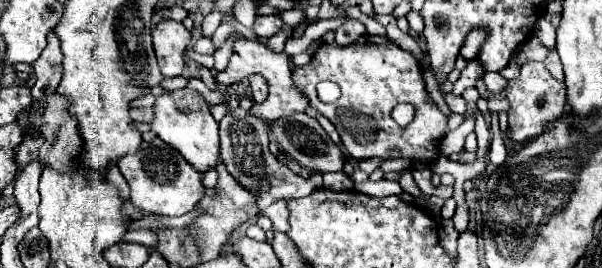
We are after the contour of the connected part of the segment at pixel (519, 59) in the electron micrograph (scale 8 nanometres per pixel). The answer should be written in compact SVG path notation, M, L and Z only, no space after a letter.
M530 37L522 47L520 47L520 51L514 55L514 59L510 61L510 65L508 67L504 67L499 74L506 79L512 79L516 73L518 73L518 69L520 69L520 65L524 63L524 61L544 61L546 59L546 49L544 49L544 45L538 41L538 37Z

